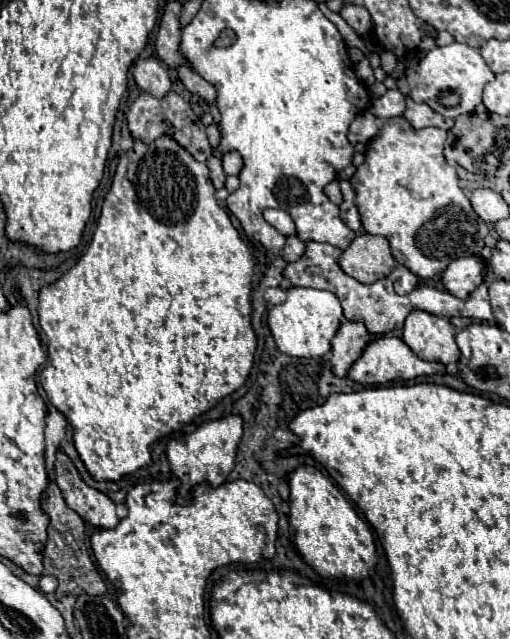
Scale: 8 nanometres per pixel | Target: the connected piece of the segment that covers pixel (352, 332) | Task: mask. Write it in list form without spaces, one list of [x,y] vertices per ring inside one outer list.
[[[344,320],[338,334],[332,340],[332,358],[330,358],[332,372],[344,378],[352,368],[352,362],[360,358],[368,342],[370,342],[370,332],[362,322]]]

